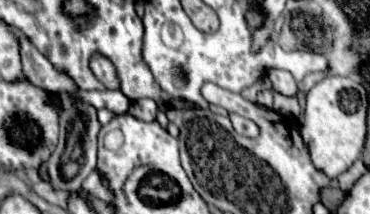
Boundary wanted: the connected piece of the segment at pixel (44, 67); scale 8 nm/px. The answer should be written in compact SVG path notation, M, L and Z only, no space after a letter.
M18 33L18 43L20 43L20 53L22 53L22 73L24 77L38 85L44 87L48 93L68 93L74 95L78 91L78 85L74 85L74 79L56 69L32 43L26 35Z

